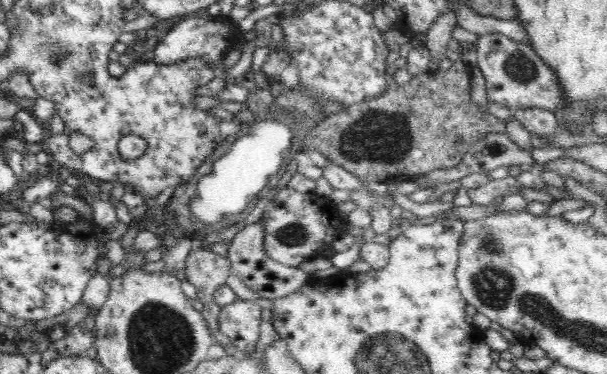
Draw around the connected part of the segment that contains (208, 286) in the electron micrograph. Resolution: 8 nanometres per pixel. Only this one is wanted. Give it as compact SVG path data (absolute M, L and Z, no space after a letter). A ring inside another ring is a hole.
M194 250L185 258L185 274L192 283L198 299L203 303L202 314L208 323L211 334L220 330L218 322L221 306L215 303L213 294L222 285L226 285L226 278L232 272L228 257L223 257L210 251Z

